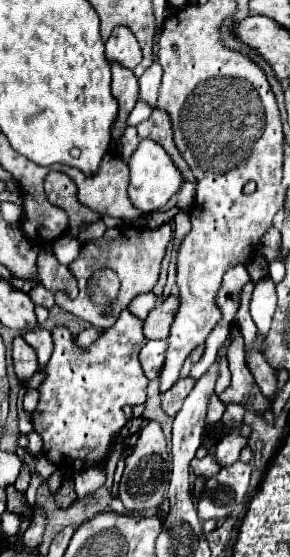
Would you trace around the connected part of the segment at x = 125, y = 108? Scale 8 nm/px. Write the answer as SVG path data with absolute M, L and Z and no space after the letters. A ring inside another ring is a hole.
M111 62L111 72L113 72L113 96L119 102L119 118L117 118L117 128L113 128L113 138L119 138L125 130L125 120L129 116L129 112L133 110L137 98L139 98L139 82L133 74L133 70L129 68L121 68L121 64L113 64Z

